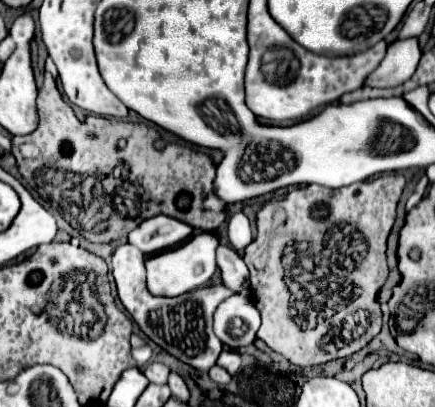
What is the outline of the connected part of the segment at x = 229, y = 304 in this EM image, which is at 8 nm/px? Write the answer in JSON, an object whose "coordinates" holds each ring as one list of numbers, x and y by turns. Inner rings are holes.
{"coordinates":[[233,295,233,297,225,299,215,311,215,335,231,349,253,343,255,335,259,331,259,325,261,325,261,315,259,315,257,307,247,297,241,297,241,295],[237,317,247,327,245,333,239,337,231,333,233,319,237,319]]}

